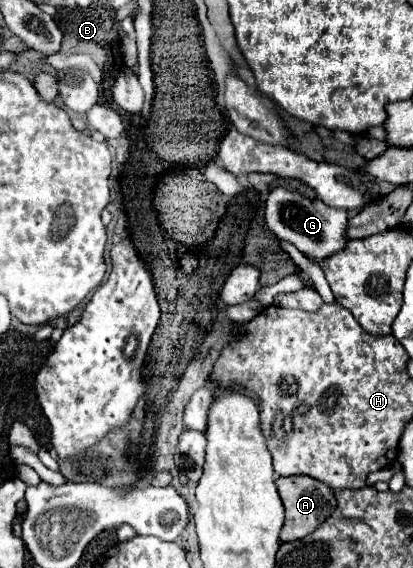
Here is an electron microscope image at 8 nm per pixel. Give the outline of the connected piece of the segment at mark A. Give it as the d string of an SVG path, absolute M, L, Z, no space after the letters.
M287 476L275 480L279 496L285 506L285 524L281 528L281 542L291 542L305 538L311 534L333 510L335 510L335 496L333 490L327 488L323 482L309 478L309 476Z

